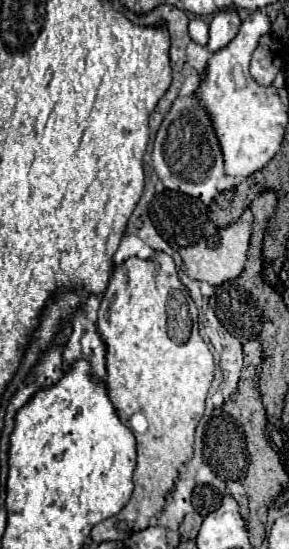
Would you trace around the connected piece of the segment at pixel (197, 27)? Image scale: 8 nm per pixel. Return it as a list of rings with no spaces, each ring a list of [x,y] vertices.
[[[202,19],[190,21],[188,31],[190,31],[192,41],[196,41],[198,45],[206,45],[206,43],[208,43],[208,23],[204,23]]]

